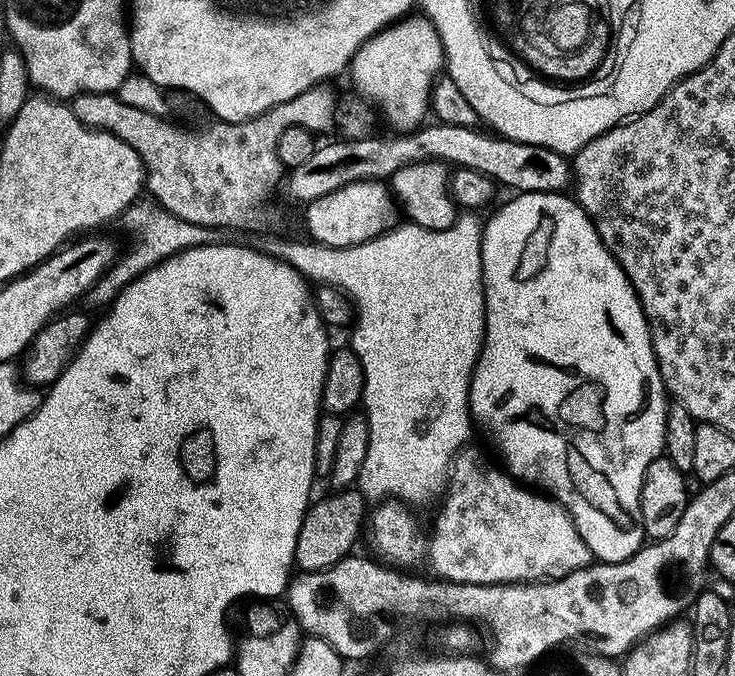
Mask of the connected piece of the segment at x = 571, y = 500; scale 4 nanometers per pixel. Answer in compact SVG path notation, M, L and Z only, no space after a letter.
M522 192L511 198L513 200L506 201L489 220L483 221L480 233L484 279L484 345L480 348L468 387L468 411L471 419L475 423L477 420L481 430L496 443L501 456L499 459L508 475L558 501L570 514L582 542L586 542L597 561L605 564L622 562L646 543L644 527L640 521L642 478L646 474L646 466L650 466L650 462L654 462L654 458L663 453L666 410L670 403L652 349L648 320L630 278L626 278L622 266L618 266L610 250L606 250L591 218L571 195L559 192Z

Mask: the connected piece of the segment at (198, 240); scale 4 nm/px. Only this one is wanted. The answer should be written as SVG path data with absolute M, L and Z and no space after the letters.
M137 202L132 204L124 212L122 223L126 231L132 235L132 249L121 255L116 263L108 269L108 273L98 281L88 292L87 303L111 305L117 294L130 282L137 280L146 270L158 266L166 258L170 258L179 252L185 252L187 248L197 248L203 244L219 244L222 240L222 232L219 228L203 228L194 222L186 222L155 203Z

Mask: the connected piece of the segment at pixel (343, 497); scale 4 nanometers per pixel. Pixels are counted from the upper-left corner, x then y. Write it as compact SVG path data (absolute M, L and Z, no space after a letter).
M359 487L342 488L329 491L329 496L324 496L321 500L313 499L308 506L308 512L302 518L302 526L298 530L298 542L294 546L295 567L300 572L317 572L326 570L334 566L342 558L353 555L356 539L360 536L360 531L364 528L364 504L366 497Z

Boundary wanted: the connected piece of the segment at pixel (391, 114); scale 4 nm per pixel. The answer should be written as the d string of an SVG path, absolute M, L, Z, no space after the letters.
M409 14L375 32L354 54L350 73L353 86L361 92L359 95L368 102L376 100L381 114L392 127L389 129L403 134L425 123L424 115L427 117L430 112L432 86L444 67L444 47L438 30L427 16Z

